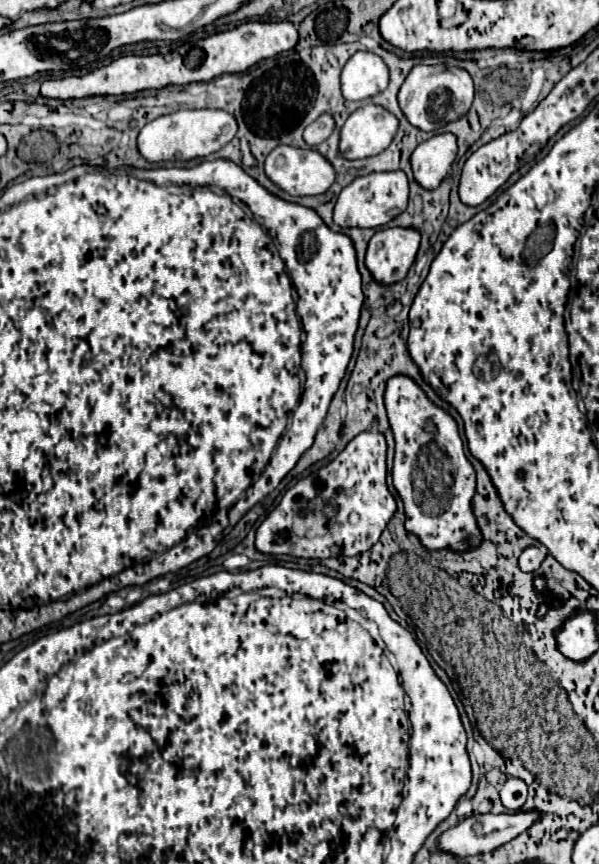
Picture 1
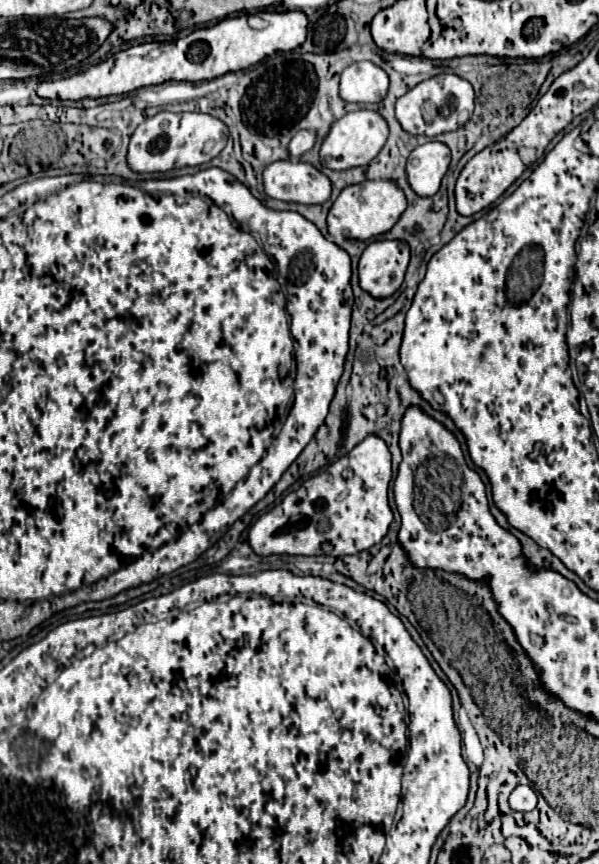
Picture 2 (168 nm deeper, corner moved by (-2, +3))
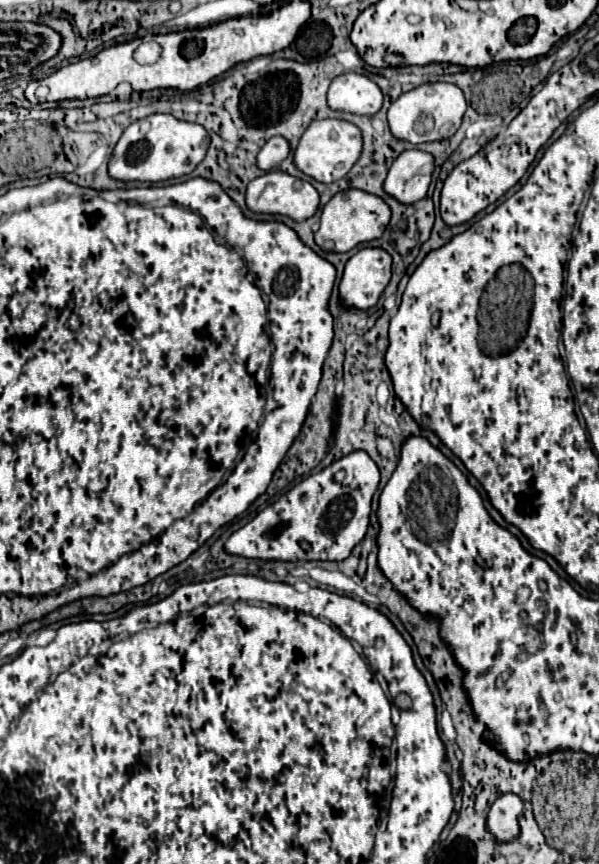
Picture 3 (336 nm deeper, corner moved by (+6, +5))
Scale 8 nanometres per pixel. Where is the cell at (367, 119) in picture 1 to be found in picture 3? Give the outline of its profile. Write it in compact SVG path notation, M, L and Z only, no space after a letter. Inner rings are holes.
M315 120L301 136L295 152L293 152L293 164L311 176L317 182L329 184L341 180L357 162L357 156L361 154L361 132L357 126L345 122L345 120Z

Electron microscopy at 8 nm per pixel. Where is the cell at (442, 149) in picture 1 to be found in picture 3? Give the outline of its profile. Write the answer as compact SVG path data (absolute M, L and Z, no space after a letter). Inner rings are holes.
M405 150L391 164L383 190L401 204L415 204L425 198L433 168L435 162L431 154L421 150Z

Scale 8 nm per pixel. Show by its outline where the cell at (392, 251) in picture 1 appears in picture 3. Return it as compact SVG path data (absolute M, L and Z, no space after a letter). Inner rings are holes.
M363 248L345 264L339 282L343 308L367 310L377 304L391 278L391 256L381 248Z

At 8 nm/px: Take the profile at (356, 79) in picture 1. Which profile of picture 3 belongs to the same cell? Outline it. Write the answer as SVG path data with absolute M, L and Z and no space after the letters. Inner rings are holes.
M349 72L331 82L327 92L327 106L331 110L373 116L383 106L383 94L379 86L367 76Z

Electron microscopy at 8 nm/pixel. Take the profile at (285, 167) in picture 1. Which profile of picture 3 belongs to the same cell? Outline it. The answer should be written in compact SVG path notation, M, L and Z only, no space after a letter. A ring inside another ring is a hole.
M271 170L271 172L259 176L257 180L253 180L247 186L247 192L245 192L247 208L253 210L253 212L261 212L261 214L289 216L295 222L309 220L319 208L319 194L309 182L301 180L301 188L297 188L297 186L299 186L297 178L293 178L293 176L289 176L289 174L281 172L281 170Z

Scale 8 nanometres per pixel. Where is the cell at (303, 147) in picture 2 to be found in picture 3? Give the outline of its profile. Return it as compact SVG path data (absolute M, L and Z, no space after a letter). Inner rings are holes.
M275 136L257 154L257 166L261 170L269 172L269 170L277 168L287 158L287 154L289 154L289 142L281 136Z

